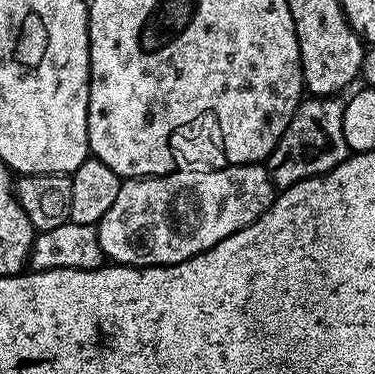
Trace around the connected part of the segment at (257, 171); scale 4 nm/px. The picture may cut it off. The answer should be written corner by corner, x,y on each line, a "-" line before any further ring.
231,164
211,172
179,172
172,170
167,176
130,178
120,186
116,202
108,206
108,214
98,221
98,237
102,255
114,264
131,268
157,268
163,264
179,264
201,252
207,252
216,242
246,228
270,209
276,189
269,171
262,164

